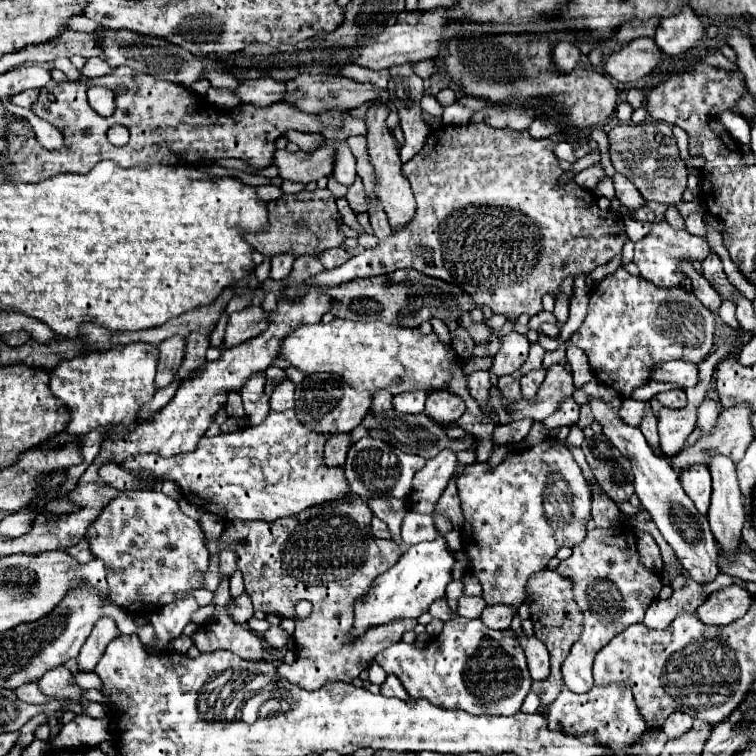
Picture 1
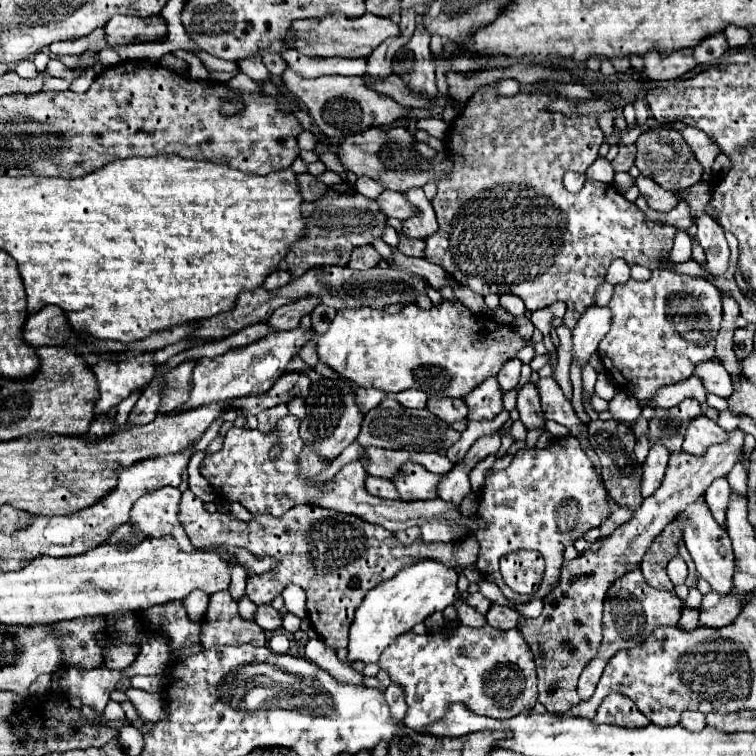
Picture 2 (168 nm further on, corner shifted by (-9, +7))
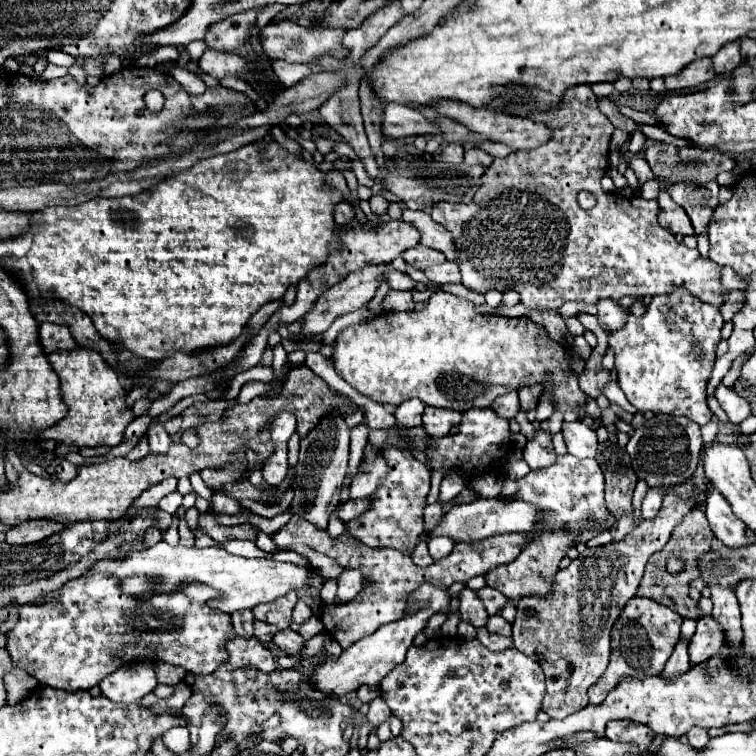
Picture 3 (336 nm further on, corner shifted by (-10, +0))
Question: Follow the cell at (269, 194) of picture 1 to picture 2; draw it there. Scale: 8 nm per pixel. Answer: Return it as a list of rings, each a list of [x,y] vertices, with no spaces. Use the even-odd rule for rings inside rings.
[[[297,174],[297,186],[299,186],[299,192],[303,196],[303,200],[311,202],[311,200],[317,200],[323,196],[323,192],[327,190],[327,186],[323,186],[315,176],[311,174]]]

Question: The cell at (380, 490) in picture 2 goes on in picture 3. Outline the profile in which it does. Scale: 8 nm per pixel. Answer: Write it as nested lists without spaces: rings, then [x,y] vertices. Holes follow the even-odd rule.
[[[348,499],[348,501],[344,501],[344,505],[338,509],[338,519],[340,519],[342,523],[348,523],[352,517],[358,517],[360,513],[364,513],[364,509],[368,509],[368,505],[370,505],[370,499],[356,499],[356,501]]]

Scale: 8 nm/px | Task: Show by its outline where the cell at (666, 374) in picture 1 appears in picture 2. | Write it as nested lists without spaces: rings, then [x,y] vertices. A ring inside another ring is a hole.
[[[717,360],[699,362],[695,366],[693,374],[703,382],[707,392],[713,392],[721,398],[729,398],[729,394],[733,390],[733,382],[731,382],[731,376],[727,374],[727,370],[721,366],[721,362],[717,362]]]

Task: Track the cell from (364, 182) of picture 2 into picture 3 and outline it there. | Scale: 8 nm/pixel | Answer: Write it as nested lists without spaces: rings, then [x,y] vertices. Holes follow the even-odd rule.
[[[374,195],[374,197],[370,199],[370,209],[372,209],[372,213],[378,215],[378,217],[388,211],[388,205],[390,205],[390,201],[388,201],[386,197],[382,197],[382,195]]]

